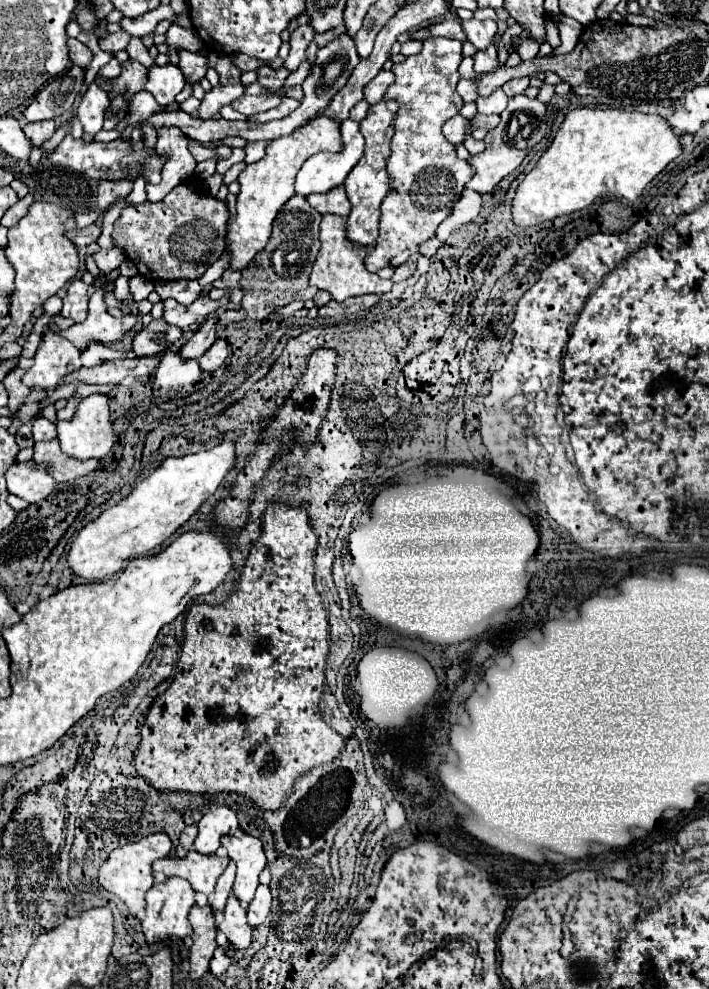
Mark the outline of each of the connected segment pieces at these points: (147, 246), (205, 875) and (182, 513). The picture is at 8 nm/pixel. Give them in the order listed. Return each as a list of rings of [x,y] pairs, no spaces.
[[[178,184],[164,200],[152,204],[134,204],[122,210],[120,218],[114,222],[114,240],[124,248],[126,256],[136,264],[140,276],[148,280],[180,280],[180,278],[202,278],[206,268],[214,264],[226,250],[226,226],[230,212],[224,200],[206,194],[202,188],[190,184]]]
[[[190,850],[184,858],[160,858],[154,862],[152,870],[162,872],[166,876],[180,876],[186,878],[196,892],[210,894],[214,890],[216,880],[228,866],[228,856],[218,854],[200,854],[196,850]]]
[[[222,442],[212,450],[166,458],[144,478],[124,500],[104,510],[94,522],[88,522],[72,542],[68,566],[74,576],[86,582],[102,582],[118,574],[132,558],[138,558],[164,544],[220,486],[234,466],[234,444]]]

